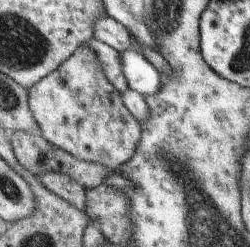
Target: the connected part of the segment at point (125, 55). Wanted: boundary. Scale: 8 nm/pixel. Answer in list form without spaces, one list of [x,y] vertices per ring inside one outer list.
[[[132,49],[122,51],[120,61],[122,61],[122,73],[124,73],[130,89],[143,95],[154,95],[160,91],[161,73],[140,53],[132,51]]]

